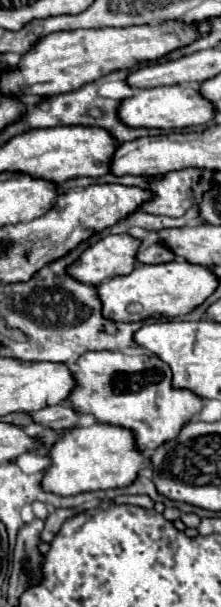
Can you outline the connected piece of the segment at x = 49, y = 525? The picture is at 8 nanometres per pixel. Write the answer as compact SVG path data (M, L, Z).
M54 510L52 514L48 514L48 518L44 520L44 530L40 534L40 542L52 542L52 538L56 536L56 532L60 530L62 522L70 516L74 516L78 510Z

